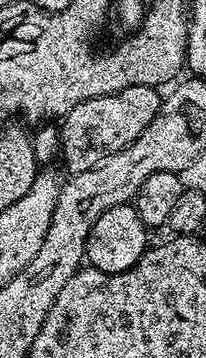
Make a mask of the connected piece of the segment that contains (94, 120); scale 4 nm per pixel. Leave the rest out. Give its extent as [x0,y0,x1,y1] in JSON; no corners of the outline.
[60,85,163,174]

